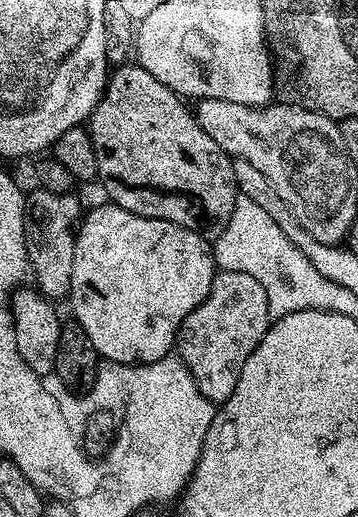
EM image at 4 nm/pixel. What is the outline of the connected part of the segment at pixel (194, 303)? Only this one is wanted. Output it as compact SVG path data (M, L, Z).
M103 202L103 207L94 207L81 216L74 236L74 260L72 261L72 285L68 303L74 306L73 318L92 337L92 345L96 345L99 356L111 363L155 363L175 350L178 331L182 323L208 297L212 289L212 281L216 274L216 264L208 243L201 239L198 231L189 231L186 227L172 225L172 221L156 221L148 217L136 217L136 213L128 213L128 209L120 209L115 203Z

